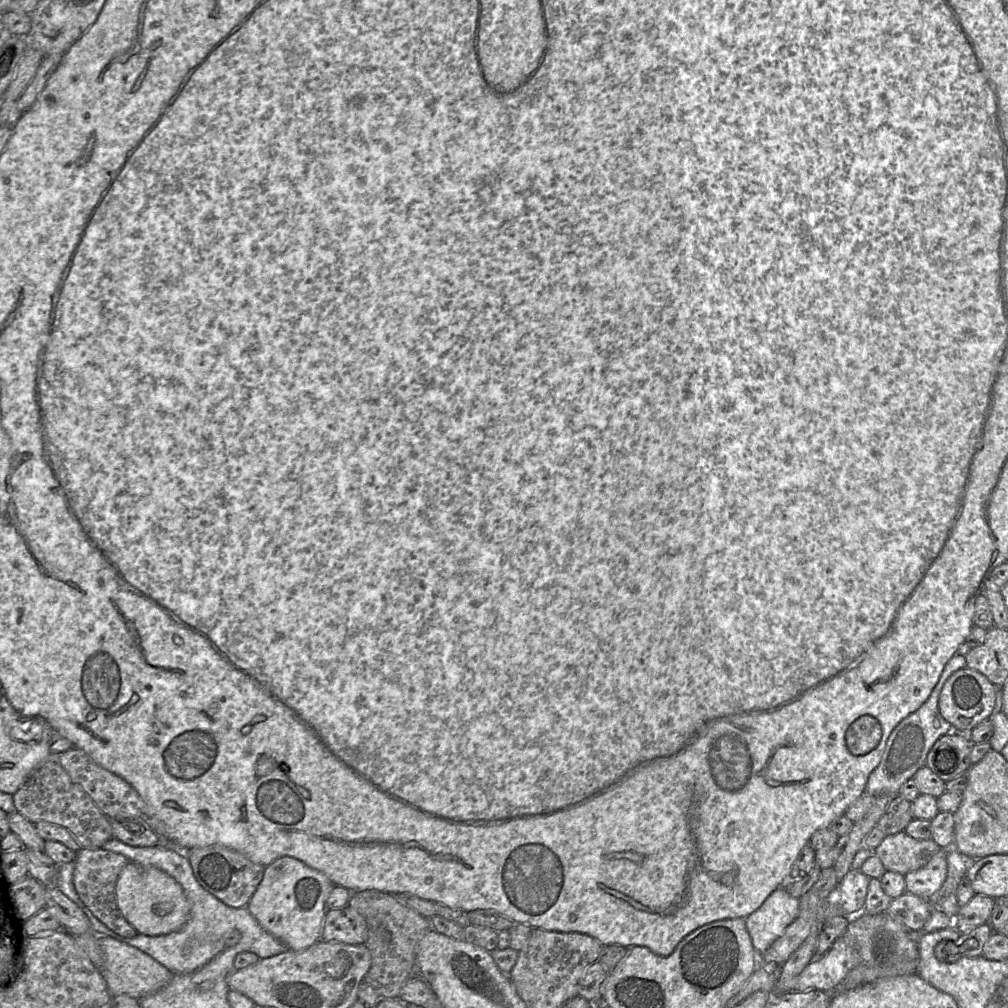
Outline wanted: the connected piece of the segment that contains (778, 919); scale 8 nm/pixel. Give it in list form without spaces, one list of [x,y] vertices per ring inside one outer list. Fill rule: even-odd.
[[[780,886],[757,910],[745,918],[746,928],[755,949],[755,961],[761,960],[762,954],[799,914],[799,899],[791,896],[785,886]]]

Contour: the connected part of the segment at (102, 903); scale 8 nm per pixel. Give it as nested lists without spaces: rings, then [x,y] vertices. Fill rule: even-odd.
[[[81,848],[74,860],[73,884],[85,906],[114,933],[122,937],[134,937],[137,931],[122,915],[116,900],[116,883],[129,860],[109,850]]]

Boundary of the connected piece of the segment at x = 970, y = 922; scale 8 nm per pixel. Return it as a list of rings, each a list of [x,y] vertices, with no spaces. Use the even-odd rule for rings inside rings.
[[[975,894],[966,905],[960,907],[956,916],[956,928],[961,935],[989,923],[995,904],[994,898]]]

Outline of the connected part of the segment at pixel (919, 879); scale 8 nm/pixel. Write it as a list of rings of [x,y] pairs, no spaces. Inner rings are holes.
[[[942,849],[925,866],[904,875],[906,892],[930,899],[944,884],[947,871],[947,850]]]

